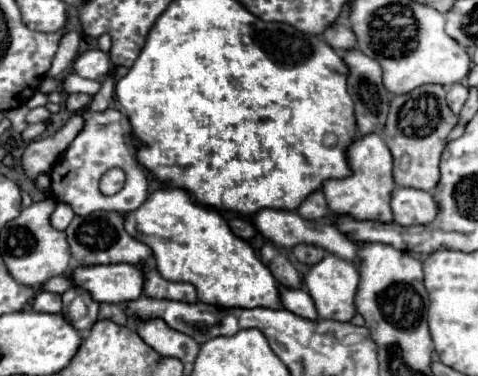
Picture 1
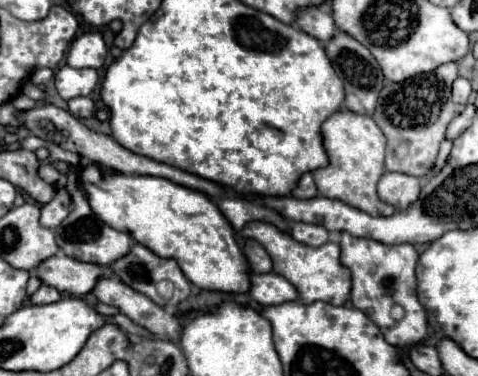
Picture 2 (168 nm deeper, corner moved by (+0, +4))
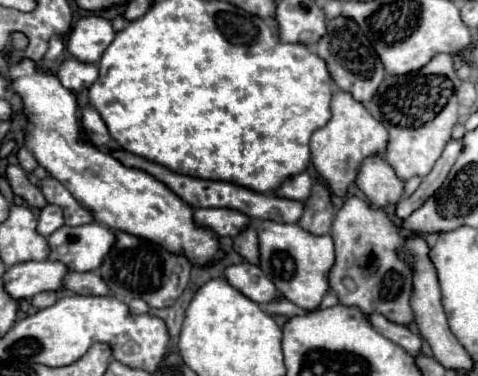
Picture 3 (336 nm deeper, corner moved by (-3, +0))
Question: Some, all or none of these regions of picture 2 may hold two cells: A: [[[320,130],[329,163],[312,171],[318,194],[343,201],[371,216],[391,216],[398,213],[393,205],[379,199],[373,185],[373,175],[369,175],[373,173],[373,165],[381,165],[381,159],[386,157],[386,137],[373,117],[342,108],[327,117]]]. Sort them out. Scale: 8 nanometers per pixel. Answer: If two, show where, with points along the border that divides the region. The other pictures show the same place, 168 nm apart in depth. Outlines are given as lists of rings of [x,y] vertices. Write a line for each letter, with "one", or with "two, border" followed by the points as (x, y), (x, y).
A: one

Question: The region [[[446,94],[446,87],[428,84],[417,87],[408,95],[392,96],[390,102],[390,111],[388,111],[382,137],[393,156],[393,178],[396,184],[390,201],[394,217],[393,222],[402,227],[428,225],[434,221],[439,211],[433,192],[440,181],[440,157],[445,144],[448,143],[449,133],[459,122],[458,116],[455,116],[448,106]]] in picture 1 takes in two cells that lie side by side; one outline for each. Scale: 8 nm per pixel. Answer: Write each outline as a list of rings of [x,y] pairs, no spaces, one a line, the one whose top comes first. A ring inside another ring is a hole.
[[[428,84],[417,87],[408,95],[392,96],[390,111],[388,111],[382,137],[393,156],[393,178],[396,186],[432,193],[436,189],[437,183],[440,181],[440,157],[443,148],[448,143],[449,133],[451,133],[455,124],[459,122],[458,116],[455,116],[448,106],[446,94],[446,87]]]
[[[396,186],[391,197],[390,206],[393,222],[402,227],[428,225],[437,217],[439,207],[434,194]]]

